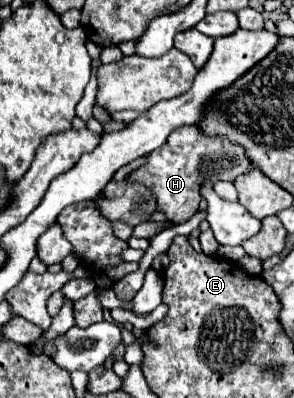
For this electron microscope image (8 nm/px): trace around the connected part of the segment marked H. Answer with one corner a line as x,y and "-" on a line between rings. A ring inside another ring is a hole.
197,125
177,127
167,143
147,155
147,163
133,171
131,177
137,183
147,185
159,203
159,211
167,215
171,223
185,223
199,207
201,185
209,181
235,181
235,177
247,173
251,161
241,145
227,141
225,137
207,137

